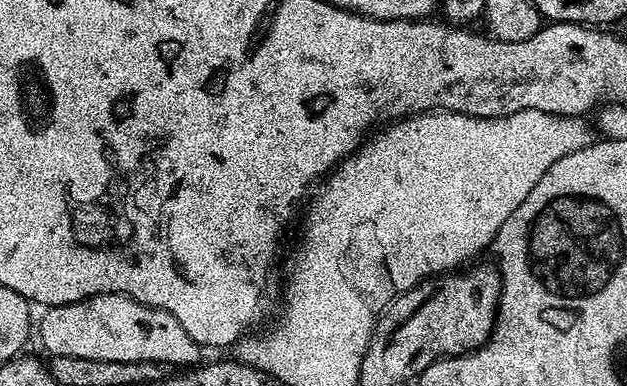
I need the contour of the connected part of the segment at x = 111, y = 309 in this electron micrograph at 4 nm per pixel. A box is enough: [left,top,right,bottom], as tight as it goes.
[41,295,203,369]

